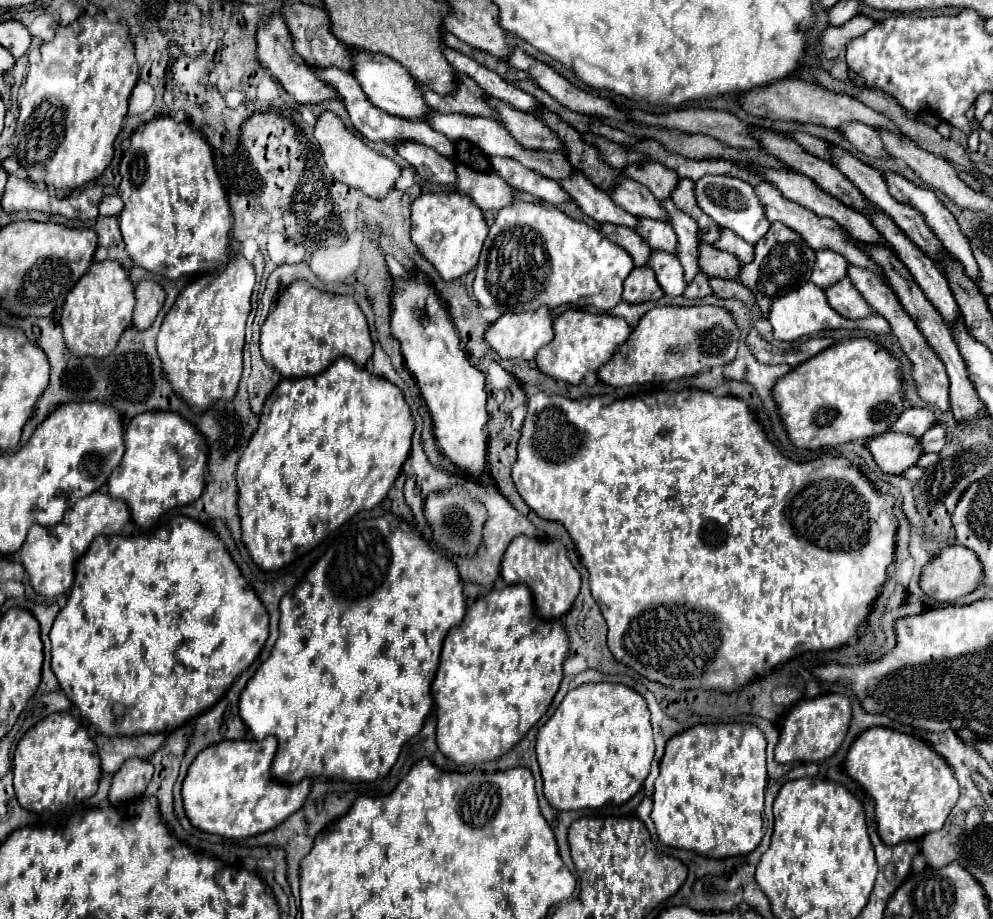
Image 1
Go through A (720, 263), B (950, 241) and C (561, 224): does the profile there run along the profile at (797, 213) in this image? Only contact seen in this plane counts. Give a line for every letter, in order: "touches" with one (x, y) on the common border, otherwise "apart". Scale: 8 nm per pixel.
A: apart
B: apart
C: apart

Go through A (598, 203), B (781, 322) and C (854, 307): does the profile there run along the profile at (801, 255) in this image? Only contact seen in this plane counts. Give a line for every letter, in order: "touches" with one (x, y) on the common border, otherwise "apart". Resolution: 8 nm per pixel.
A: apart
B: touches (784, 295)
C: apart

